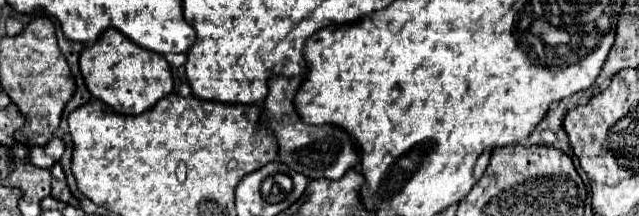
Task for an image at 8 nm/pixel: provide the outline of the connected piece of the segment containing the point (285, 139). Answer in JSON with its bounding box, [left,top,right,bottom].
[264,76,360,180]

